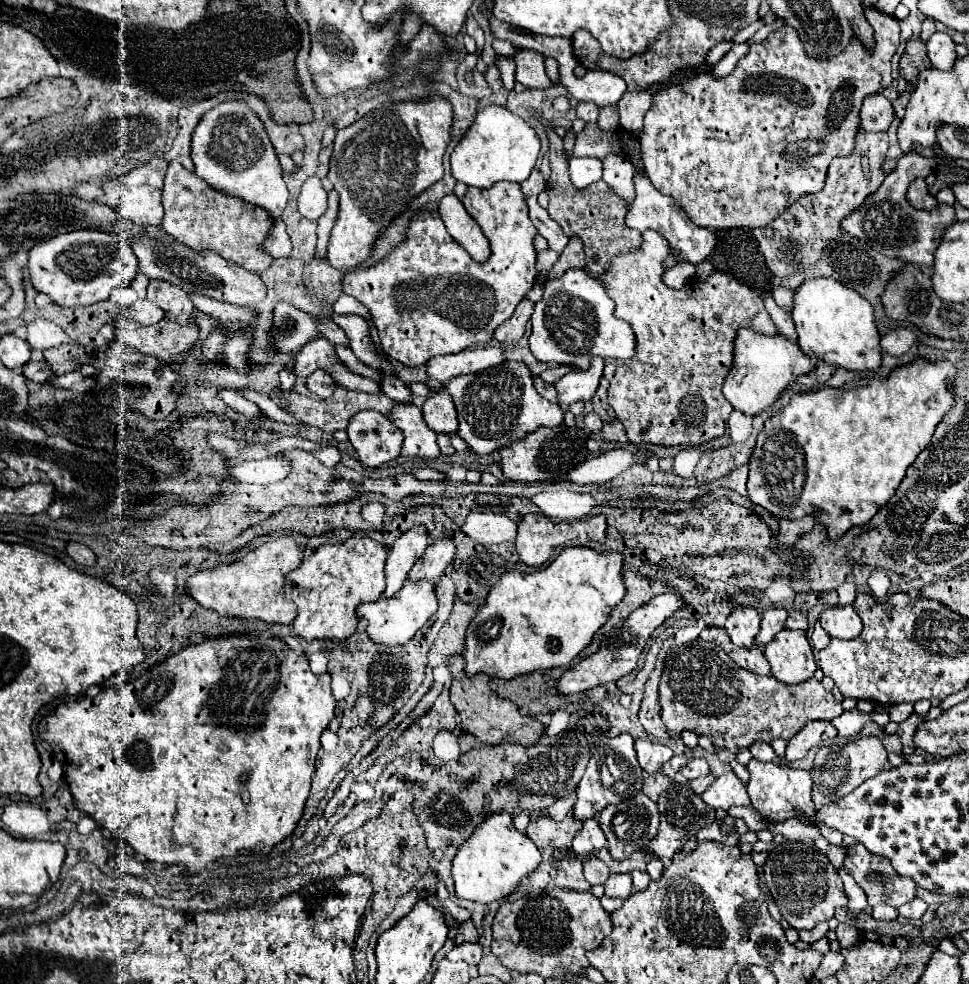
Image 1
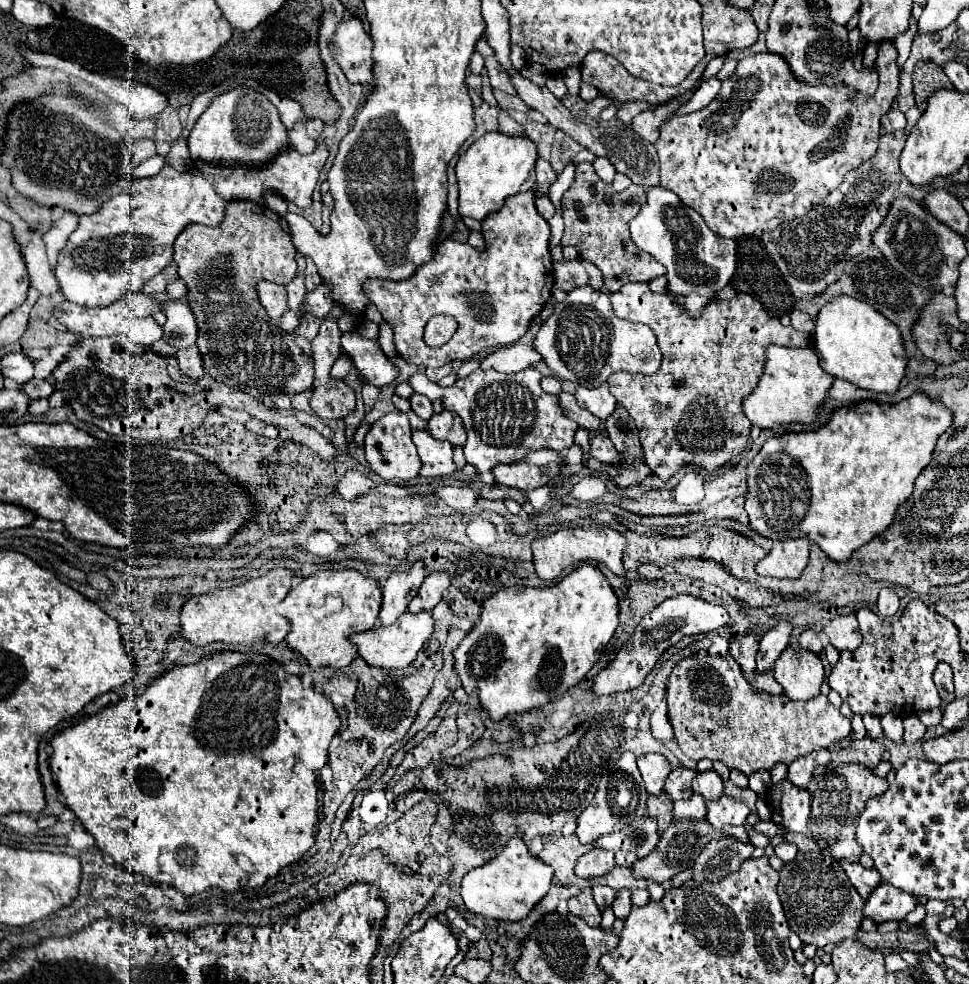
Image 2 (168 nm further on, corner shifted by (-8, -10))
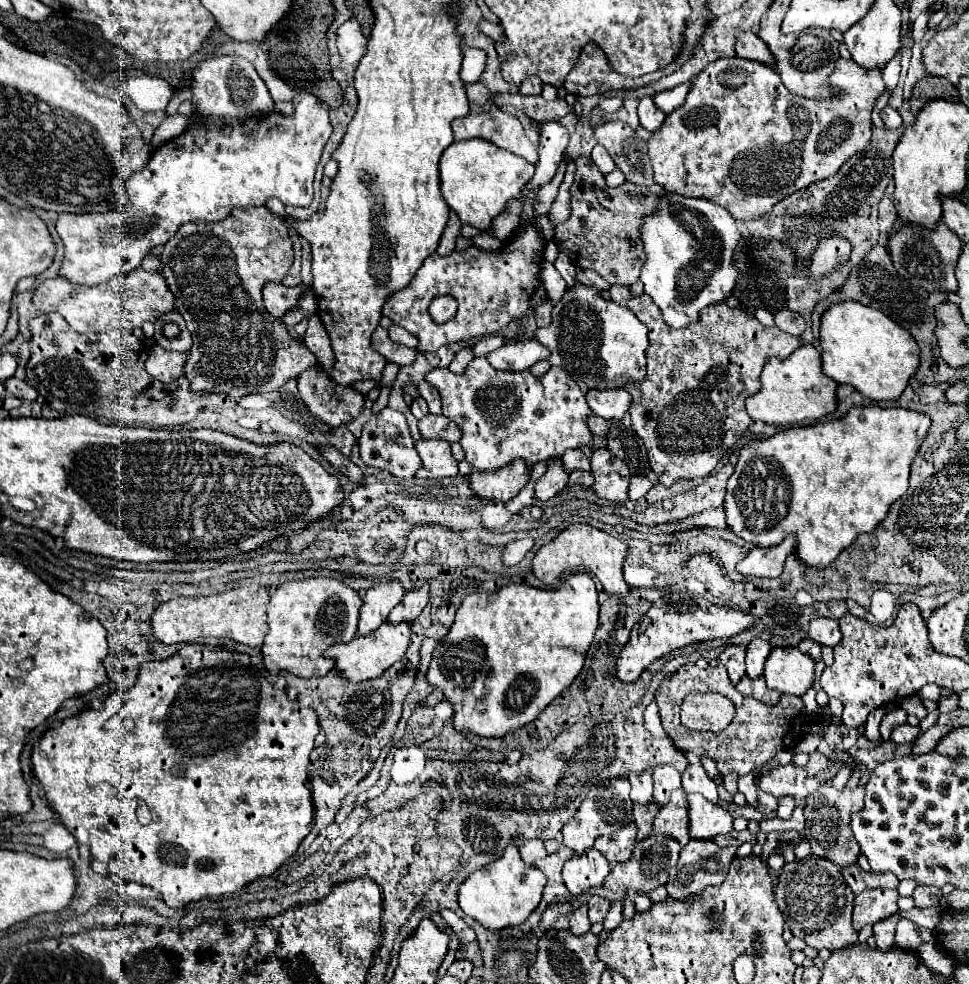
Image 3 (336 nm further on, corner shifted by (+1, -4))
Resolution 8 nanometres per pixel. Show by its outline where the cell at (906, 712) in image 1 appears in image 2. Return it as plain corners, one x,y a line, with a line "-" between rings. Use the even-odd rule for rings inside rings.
915,714
903,718
903,726
905,726
905,736
903,736
903,740
905,740
907,744
919,742
919,740
923,738
923,734
925,734
925,726
921,724
921,720
919,720

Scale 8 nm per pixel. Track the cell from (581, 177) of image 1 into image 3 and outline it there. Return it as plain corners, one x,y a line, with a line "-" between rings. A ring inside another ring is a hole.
600,144
594,146
594,150
592,150
592,160
596,162
596,166
600,168
602,174
608,174
608,172
612,172
612,170
616,168
612,156
610,156
610,154
606,152
606,148
602,148

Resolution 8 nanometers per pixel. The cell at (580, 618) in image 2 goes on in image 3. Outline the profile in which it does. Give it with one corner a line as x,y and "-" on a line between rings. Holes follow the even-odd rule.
590,574
568,576
558,590
540,590
540,588
532,588
532,586
526,586
526,584
508,584
502,590
498,590
496,594
492,594
492,596
486,594
486,592
468,594
462,600
460,608
456,610
454,624
450,626
446,638
442,642
438,642
438,646
432,652
432,662
428,666
426,680
428,680
430,686
440,688
444,692
444,700
452,704
452,708
454,708
454,720
452,722
454,722
454,728
458,732
464,730
464,732
470,732
470,734
476,734
476,736
482,736
482,738
504,738
508,732
514,732
514,730
534,722
538,718
538,714
556,696
560,696
560,692
564,688
568,688
574,682
574,678
580,674
580,670
584,666
584,658
586,658
584,654
588,652
588,648
592,644
596,626
598,626
598,592
596,592
596,586
594,586
594,580
590,578

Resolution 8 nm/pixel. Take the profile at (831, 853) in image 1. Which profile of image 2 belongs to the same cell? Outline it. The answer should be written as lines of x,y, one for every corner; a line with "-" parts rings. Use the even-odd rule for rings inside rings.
839,860
839,864
841,864
841,868
847,874
847,878
857,888
857,892
861,894
863,900
867,900
871,890
881,882
881,876
879,876
879,872
875,868
867,870
859,862
849,862
849,860

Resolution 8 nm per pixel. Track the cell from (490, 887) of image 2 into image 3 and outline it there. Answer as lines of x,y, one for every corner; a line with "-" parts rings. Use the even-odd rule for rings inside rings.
508,846
504,854
488,866
470,874
458,890
458,902
466,916
474,918
488,930
502,930
508,926
522,924
530,912
540,904
546,876
534,866
526,866
516,846

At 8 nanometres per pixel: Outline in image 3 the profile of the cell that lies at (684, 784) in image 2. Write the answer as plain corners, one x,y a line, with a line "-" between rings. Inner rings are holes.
656,766
652,772
654,778
654,802
664,806
670,798
670,792
680,788
680,774
672,766

